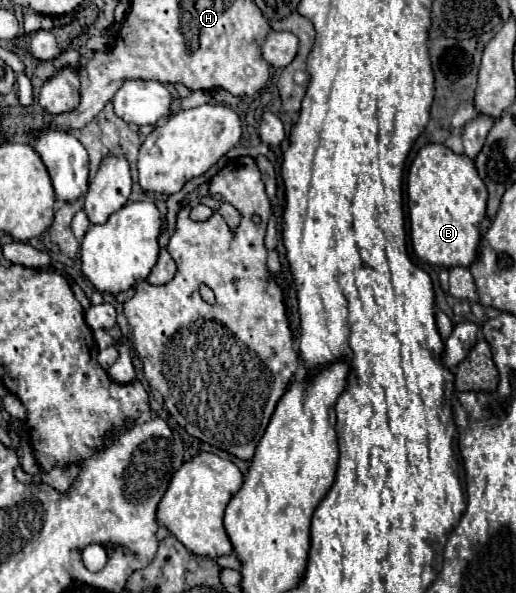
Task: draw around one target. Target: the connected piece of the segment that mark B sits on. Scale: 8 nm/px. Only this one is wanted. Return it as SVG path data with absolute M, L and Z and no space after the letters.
M438 143L422 147L408 171L410 241L416 257L442 269L470 267L478 257L486 199L486 185L466 155L456 155L452 149Z

